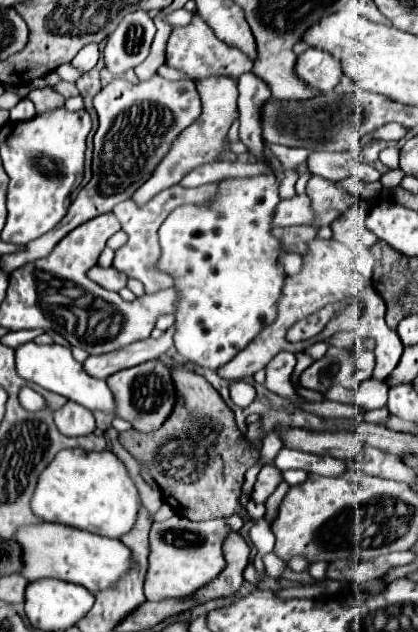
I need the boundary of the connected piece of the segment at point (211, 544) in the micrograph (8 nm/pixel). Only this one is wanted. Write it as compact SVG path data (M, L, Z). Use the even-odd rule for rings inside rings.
M173 515L163 523L153 523L149 531L149 571L145 577L145 597L147 601L161 601L165 597L189 597L195 589L203 587L207 581L215 579L223 571L223 555L221 543L223 537L233 531L241 529L243 519L241 515L231 515L227 519L213 519L213 521L189 521L187 517Z

